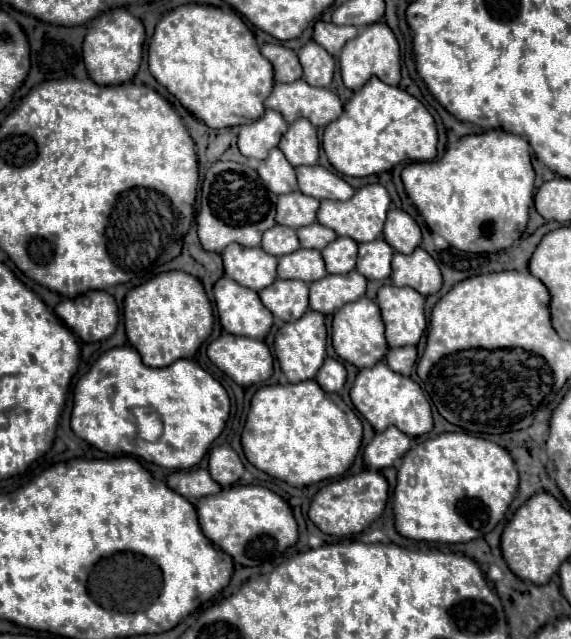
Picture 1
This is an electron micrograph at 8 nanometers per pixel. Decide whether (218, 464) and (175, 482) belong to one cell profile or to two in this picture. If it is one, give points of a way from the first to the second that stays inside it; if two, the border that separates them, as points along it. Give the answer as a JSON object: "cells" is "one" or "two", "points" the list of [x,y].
{"cells":"two","points":[[206,467],[209,469],[209,472],[211,473],[211,478],[213,478],[215,482],[218,482],[222,486],[222,488]]}

